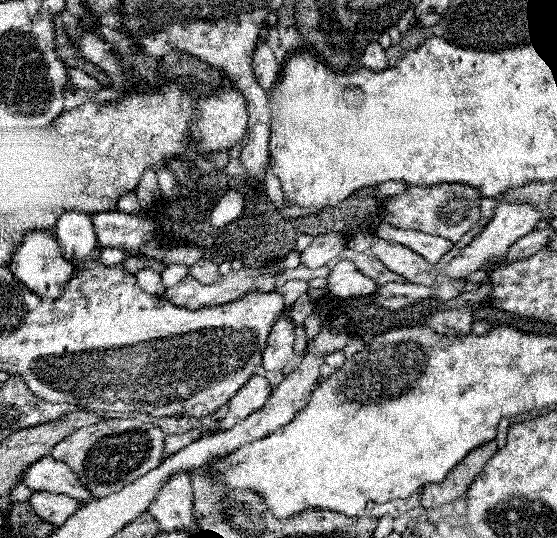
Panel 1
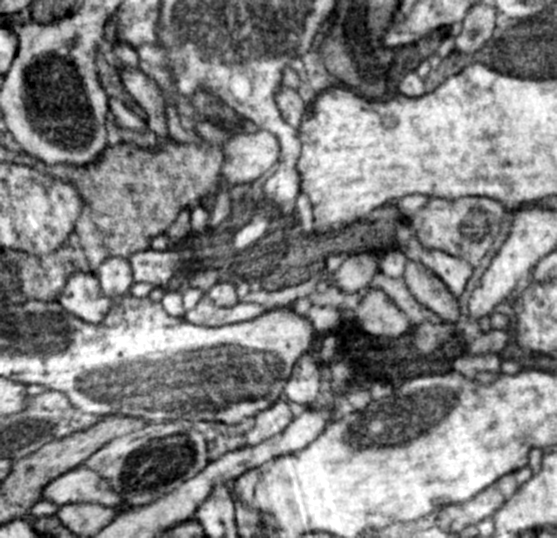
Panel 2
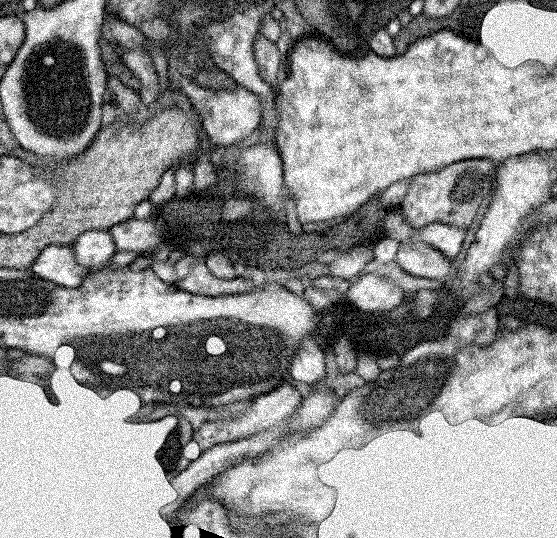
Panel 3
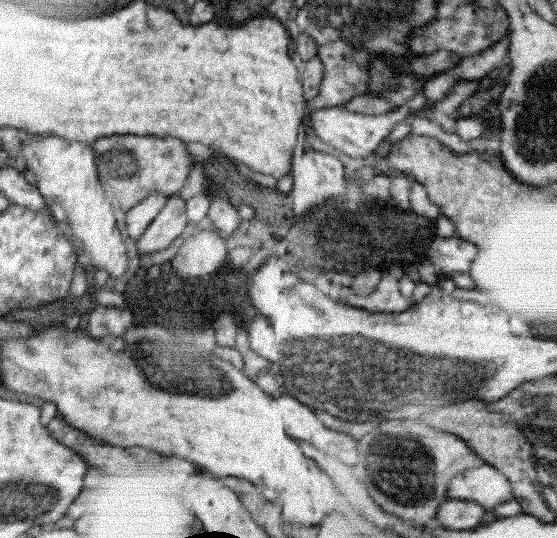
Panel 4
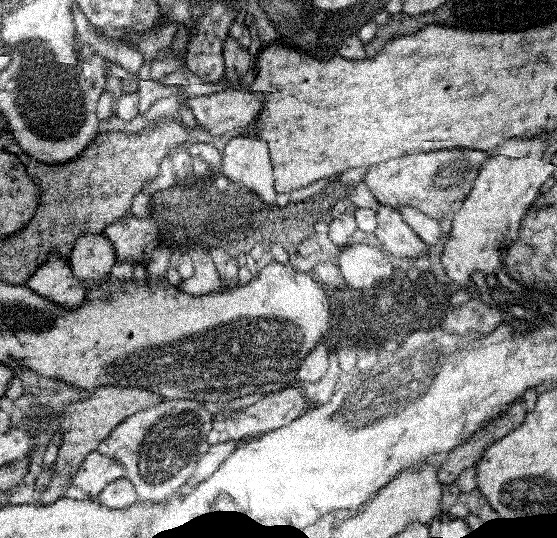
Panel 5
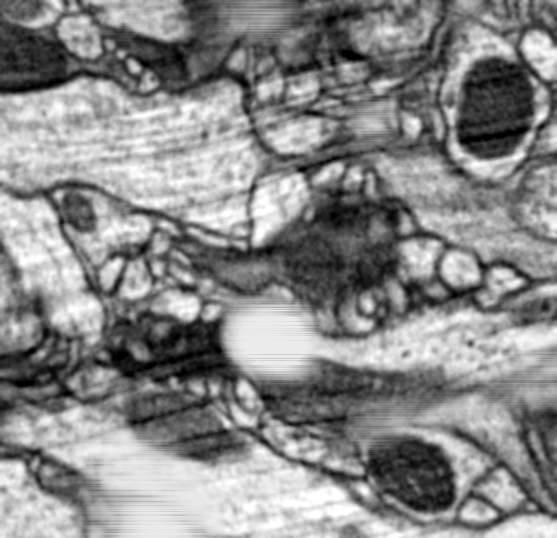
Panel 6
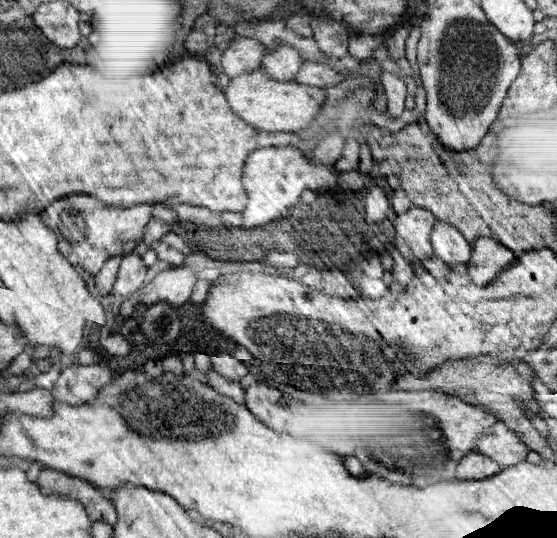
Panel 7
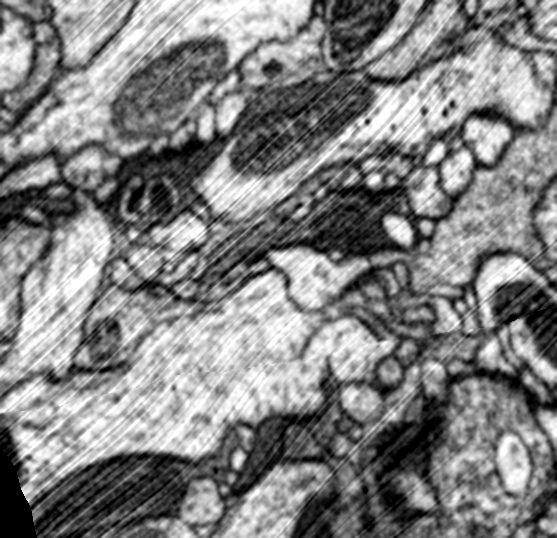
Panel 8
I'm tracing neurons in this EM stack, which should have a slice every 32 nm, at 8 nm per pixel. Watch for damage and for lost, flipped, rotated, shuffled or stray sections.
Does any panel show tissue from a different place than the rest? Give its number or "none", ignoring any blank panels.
none

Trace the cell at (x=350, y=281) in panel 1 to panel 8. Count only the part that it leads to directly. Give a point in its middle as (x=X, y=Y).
(x=185, y=231)

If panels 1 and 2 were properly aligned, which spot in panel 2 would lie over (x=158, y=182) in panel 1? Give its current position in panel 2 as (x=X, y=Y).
(x=190, y=221)

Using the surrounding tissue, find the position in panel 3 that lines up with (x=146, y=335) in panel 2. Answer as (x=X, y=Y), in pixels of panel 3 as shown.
(x=135, y=301)

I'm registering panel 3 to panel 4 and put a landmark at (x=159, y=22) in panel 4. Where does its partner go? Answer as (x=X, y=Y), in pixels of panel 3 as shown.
(x=423, y=54)

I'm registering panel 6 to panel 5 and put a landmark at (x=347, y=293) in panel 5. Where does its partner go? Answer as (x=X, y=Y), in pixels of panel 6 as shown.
(x=202, y=327)

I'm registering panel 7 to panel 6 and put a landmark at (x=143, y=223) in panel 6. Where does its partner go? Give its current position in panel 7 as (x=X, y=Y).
(x=137, y=217)

